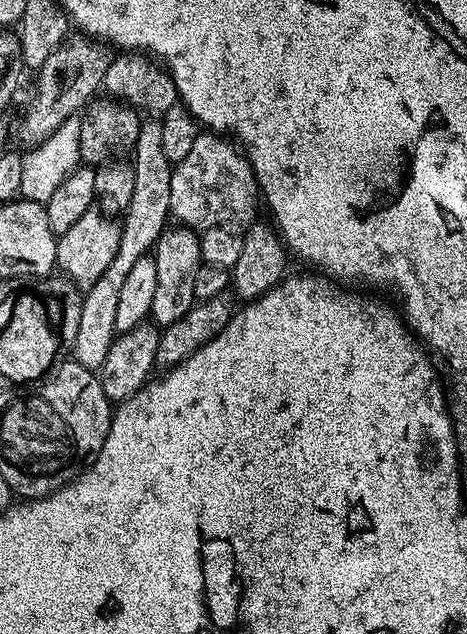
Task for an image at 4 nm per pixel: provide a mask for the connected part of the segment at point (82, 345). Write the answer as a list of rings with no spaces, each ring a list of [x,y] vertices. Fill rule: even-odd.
[[[148,117],[141,122],[136,145],[130,152],[130,162],[134,169],[134,193],[120,223],[118,253],[114,253],[114,261],[110,261],[106,273],[102,273],[102,277],[98,277],[98,281],[94,281],[94,285],[83,292],[82,317],[71,354],[71,358],[83,367],[99,369],[102,361],[106,361],[106,353],[110,353],[110,345],[118,334],[114,325],[114,313],[118,310],[122,281],[126,281],[134,261],[138,261],[155,248],[158,237],[166,230],[166,224],[169,222],[170,177],[174,165],[162,150],[161,136],[162,123],[159,118]]]

